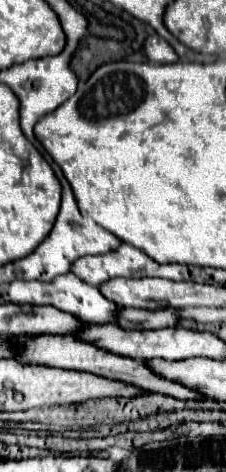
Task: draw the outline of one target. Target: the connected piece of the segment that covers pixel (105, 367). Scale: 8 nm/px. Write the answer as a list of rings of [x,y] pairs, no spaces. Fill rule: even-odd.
[[[20,336],[16,342],[22,344],[22,350],[18,352],[18,358],[22,358],[28,364],[82,370],[82,372],[90,372],[90,374],[96,374],[96,376],[122,380],[122,382],[128,382],[128,384],[134,384],[134,386],[142,388],[142,390],[150,390],[150,392],[156,392],[156,394],[162,394],[162,396],[172,396],[176,400],[198,400],[198,402],[210,400],[208,396],[202,396],[200,392],[194,392],[190,388],[182,388],[182,384],[174,384],[172,380],[162,380],[162,376],[158,376],[156,372],[150,372],[150,368],[146,368],[144,362],[106,352],[102,348],[94,348],[94,344],[86,344],[84,340],[78,340],[74,336],[36,336],[36,338]]]

